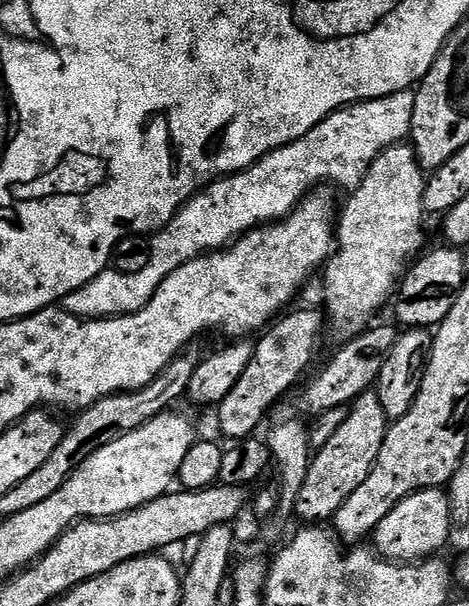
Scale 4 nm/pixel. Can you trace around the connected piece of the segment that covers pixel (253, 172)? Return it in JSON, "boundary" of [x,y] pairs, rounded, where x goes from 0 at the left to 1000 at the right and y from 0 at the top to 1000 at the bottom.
{"boundary":[[[870,149],[793,165],[770,165],[761,172],[742,172],[738,178],[723,178],[710,188],[701,188],[701,195],[667,208],[659,221],[633,228],[633,234],[599,241],[565,254],[539,274],[499,284],[495,290],[475,290],[443,304],[439,310],[424,312],[350,376],[341,376],[320,391],[318,434],[303,446],[292,446],[292,452],[258,452],[243,446],[207,452],[207,459],[181,465],[181,472],[156,479],[156,485],[134,493],[130,507],[147,518],[171,521],[181,530],[235,528],[247,521],[273,521],[301,512],[322,497],[326,485],[335,485],[335,472],[343,472],[343,465],[352,465],[352,459],[360,459],[369,446],[394,439],[394,432],[412,426],[482,409],[493,398],[507,396],[520,383],[533,383],[537,376],[552,376],[561,370],[576,370],[588,363],[606,363],[655,322],[682,307],[716,304],[719,309],[733,310],[733,318],[755,317],[761,307],[770,307],[787,274],[795,274],[795,267],[823,244],[861,236],[874,226],[883,173],[885,153]]]}

